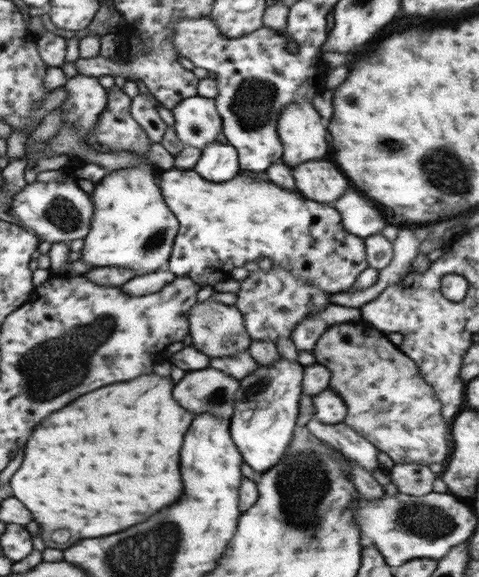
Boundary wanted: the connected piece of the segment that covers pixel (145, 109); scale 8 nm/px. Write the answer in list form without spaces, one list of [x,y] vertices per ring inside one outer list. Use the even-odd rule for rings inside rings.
[[[139,93],[135,98],[132,98],[133,118],[147,131],[153,142],[163,140],[168,127],[157,110],[157,104],[158,99],[151,93]]]

